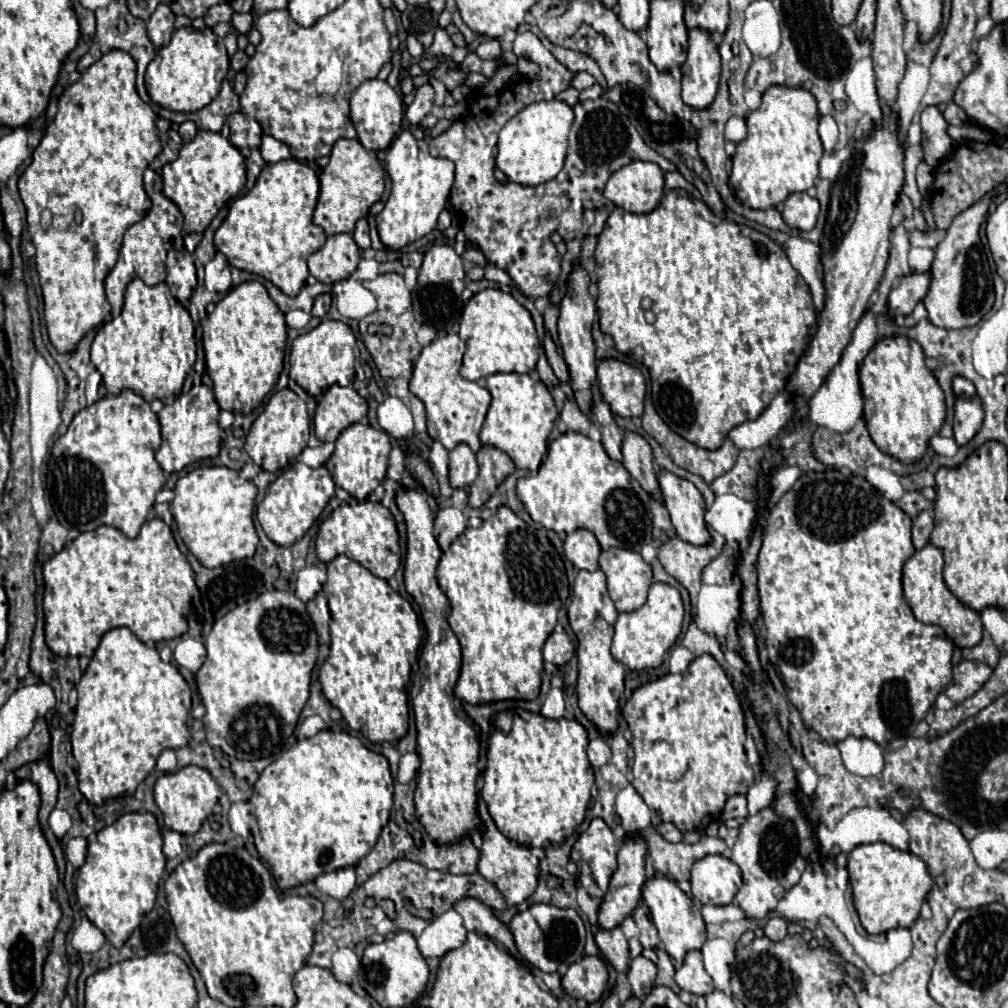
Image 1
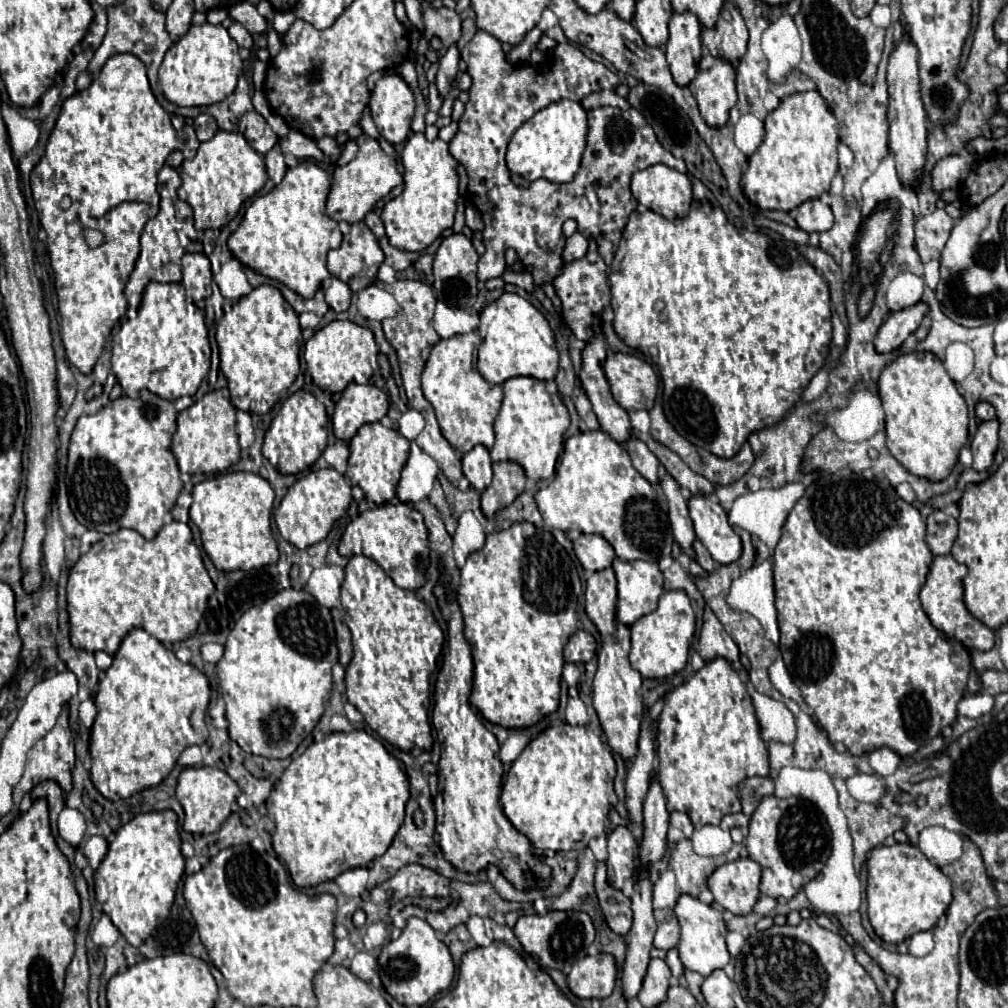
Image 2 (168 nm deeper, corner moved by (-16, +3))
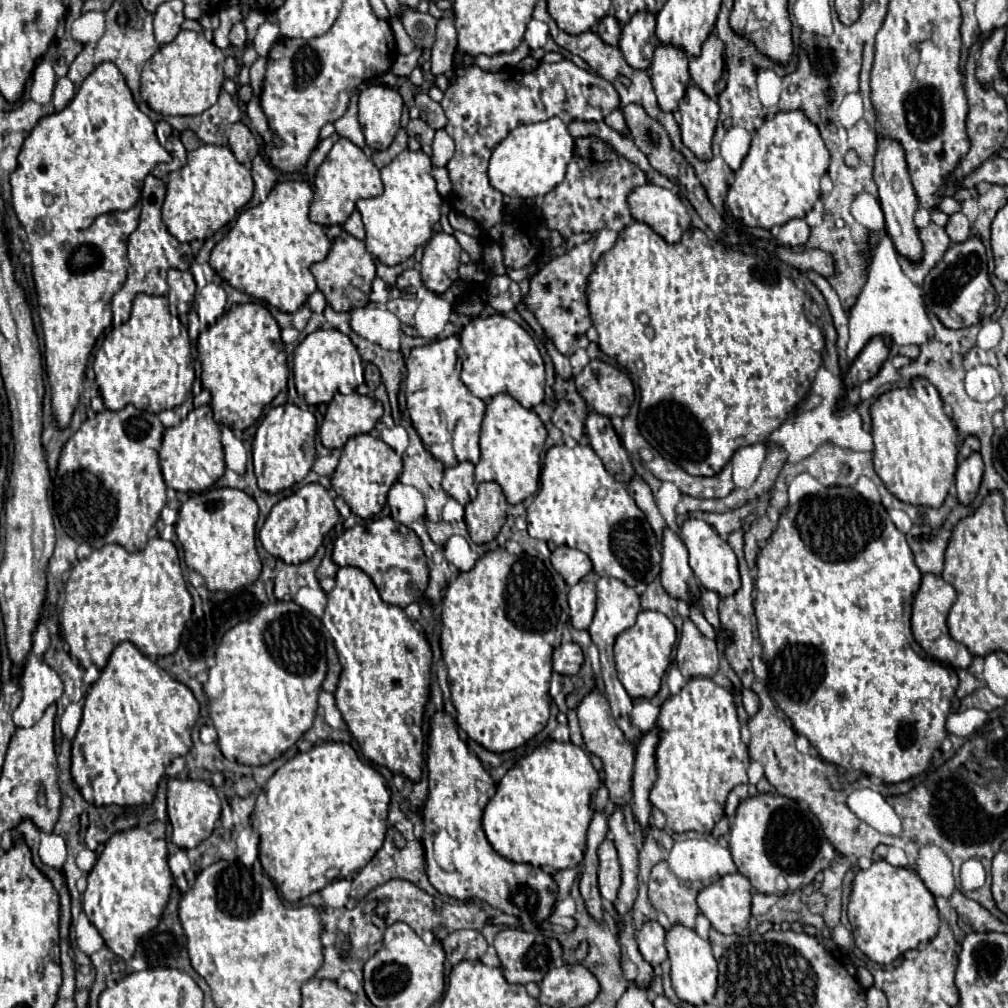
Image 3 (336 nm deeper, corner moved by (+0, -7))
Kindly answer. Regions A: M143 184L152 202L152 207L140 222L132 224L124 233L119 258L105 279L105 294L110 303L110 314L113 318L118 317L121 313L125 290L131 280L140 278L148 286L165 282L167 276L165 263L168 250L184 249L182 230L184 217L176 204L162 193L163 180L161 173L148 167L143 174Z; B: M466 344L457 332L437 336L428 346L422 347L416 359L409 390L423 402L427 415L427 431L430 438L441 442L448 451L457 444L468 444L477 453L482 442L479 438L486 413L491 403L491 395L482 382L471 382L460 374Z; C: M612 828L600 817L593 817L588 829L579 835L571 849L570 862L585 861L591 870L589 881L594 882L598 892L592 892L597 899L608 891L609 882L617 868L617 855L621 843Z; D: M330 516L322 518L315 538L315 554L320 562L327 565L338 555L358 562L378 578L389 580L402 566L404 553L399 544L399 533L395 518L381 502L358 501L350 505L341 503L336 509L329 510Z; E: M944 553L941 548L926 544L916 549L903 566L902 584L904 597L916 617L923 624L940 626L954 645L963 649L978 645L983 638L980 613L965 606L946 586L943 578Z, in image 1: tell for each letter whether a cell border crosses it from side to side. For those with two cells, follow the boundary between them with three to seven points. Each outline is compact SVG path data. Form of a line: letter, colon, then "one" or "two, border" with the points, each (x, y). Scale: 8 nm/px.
A: one
B: one
C: one
D: one
E: one

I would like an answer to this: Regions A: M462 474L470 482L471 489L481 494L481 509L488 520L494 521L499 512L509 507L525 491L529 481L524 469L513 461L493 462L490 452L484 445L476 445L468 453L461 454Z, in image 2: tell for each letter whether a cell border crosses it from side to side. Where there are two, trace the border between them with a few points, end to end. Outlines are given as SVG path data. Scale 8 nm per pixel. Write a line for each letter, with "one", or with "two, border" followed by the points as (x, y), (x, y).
A: two, border (493, 462), (490, 484), (480, 493)

